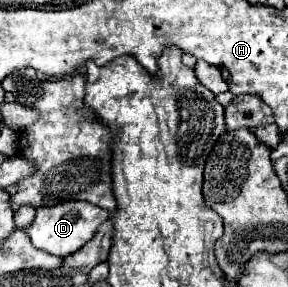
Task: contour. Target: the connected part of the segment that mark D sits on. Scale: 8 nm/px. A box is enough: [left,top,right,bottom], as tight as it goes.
[25,200,109,256]

